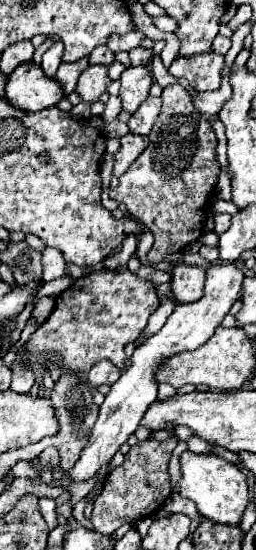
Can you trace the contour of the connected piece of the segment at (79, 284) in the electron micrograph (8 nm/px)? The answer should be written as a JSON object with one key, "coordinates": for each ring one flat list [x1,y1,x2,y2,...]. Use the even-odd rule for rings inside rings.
{"coordinates":[[97,269,89,275,83,275,77,279,69,289,65,289,55,299,55,309,49,315,49,319,29,337,29,341,23,347,23,353,29,357,51,357,59,355,63,357,61,365,69,371,81,371,87,373,97,361,109,359,117,369,125,367,125,345,133,343,139,333,145,329,149,315,159,307,159,299,155,293,155,287,151,281,139,279,131,271,109,271,109,269]]}

